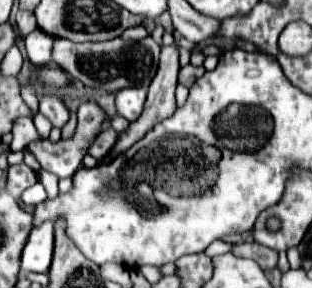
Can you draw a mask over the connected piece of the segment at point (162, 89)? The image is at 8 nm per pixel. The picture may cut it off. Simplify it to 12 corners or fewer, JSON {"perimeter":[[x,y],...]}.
{"perimeter":[[164,47],[140,119],[120,133],[108,163],[176,111],[178,49]]}

